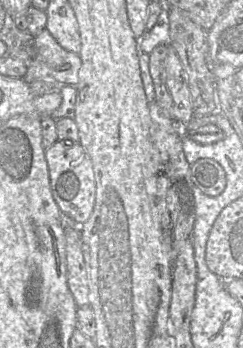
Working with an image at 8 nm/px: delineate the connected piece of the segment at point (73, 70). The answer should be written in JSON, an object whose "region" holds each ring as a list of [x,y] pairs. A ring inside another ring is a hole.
{"region":[[[44,28],[35,36],[34,58],[22,79],[27,84],[44,79],[61,85],[76,85],[81,64],[78,54],[62,48]]]}

